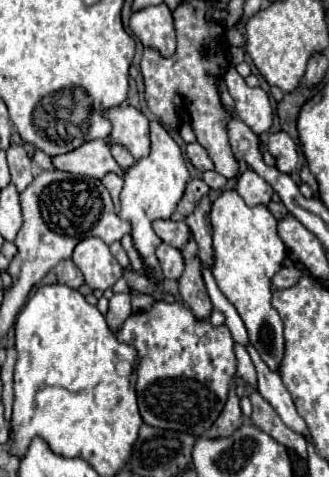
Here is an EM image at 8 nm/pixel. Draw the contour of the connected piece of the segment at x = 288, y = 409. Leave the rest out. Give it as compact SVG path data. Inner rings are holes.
M251 344L247 346L247 350L249 350L249 356L251 356L251 360L253 360L255 368L257 368L259 394L275 408L275 412L279 414L279 418L283 420L285 426L289 426L293 432L297 432L297 434L301 434L303 438L307 438L309 442L313 442L305 420L297 414L295 404L293 404L293 400L291 400L291 394L287 392L285 384L281 382L281 376L279 376L277 372L271 372L271 370L263 364L261 356L257 354L257 350L255 350Z

